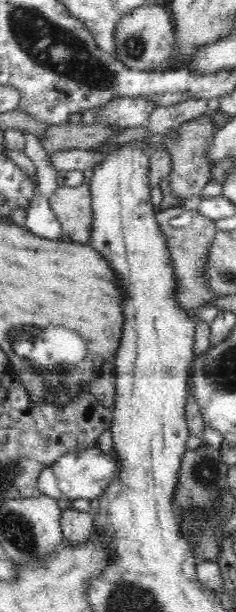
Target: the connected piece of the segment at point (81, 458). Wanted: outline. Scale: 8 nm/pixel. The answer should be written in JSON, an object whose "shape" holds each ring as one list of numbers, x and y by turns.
{"shape":[[96,444,94,447,86,447,86,449,78,449,78,451,62,455,54,465,50,465,40,473,37,483,40,494,48,495,55,501,92,500,100,498,120,472,121,462,117,454,114,451,105,453]]}

